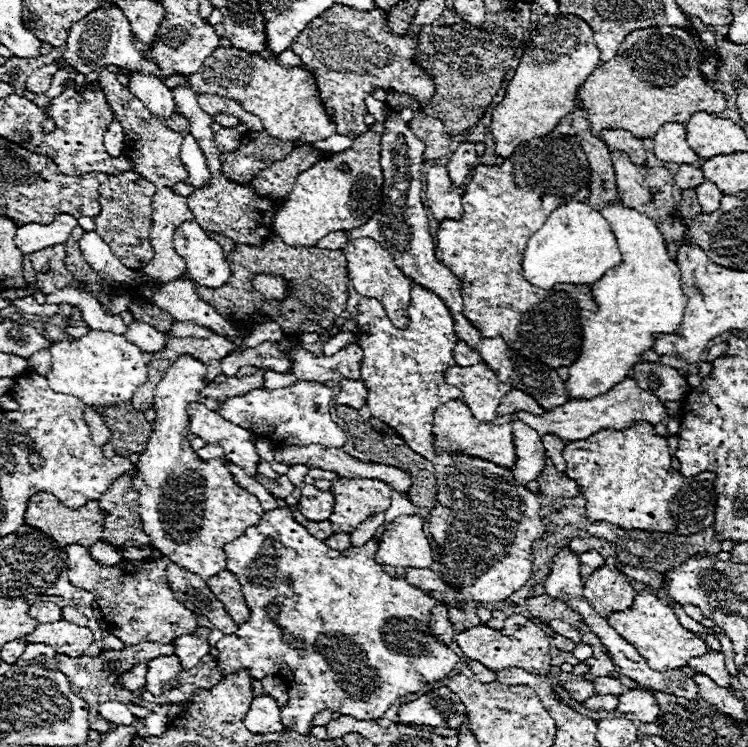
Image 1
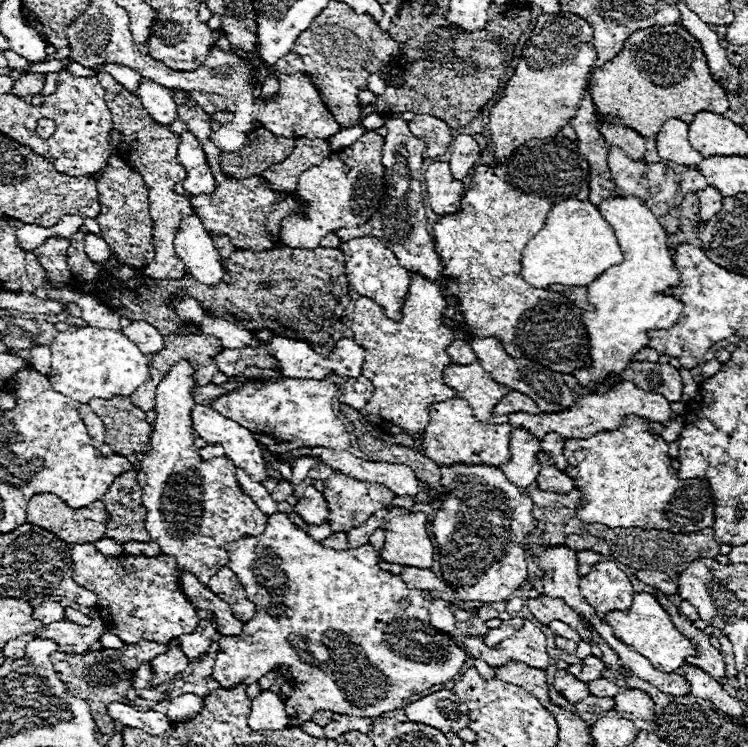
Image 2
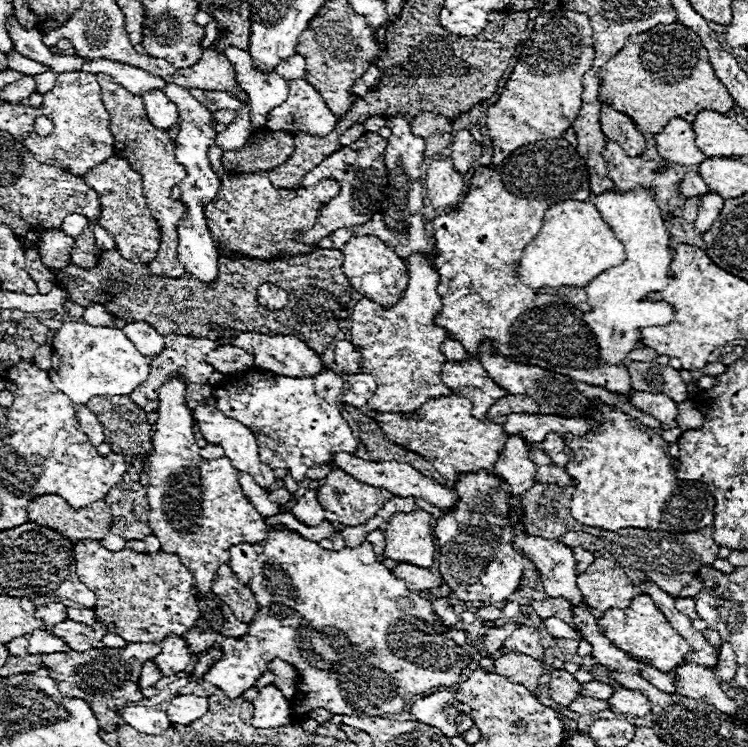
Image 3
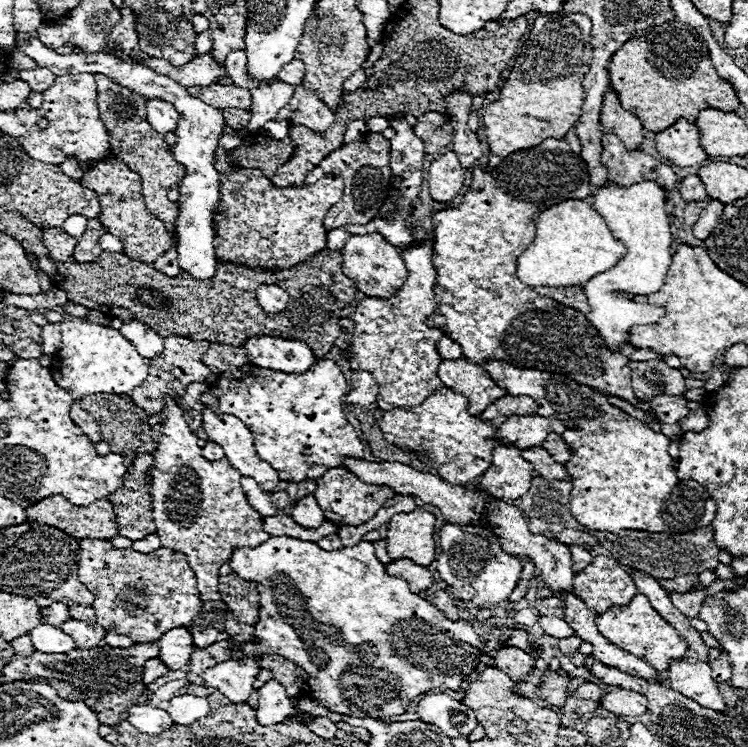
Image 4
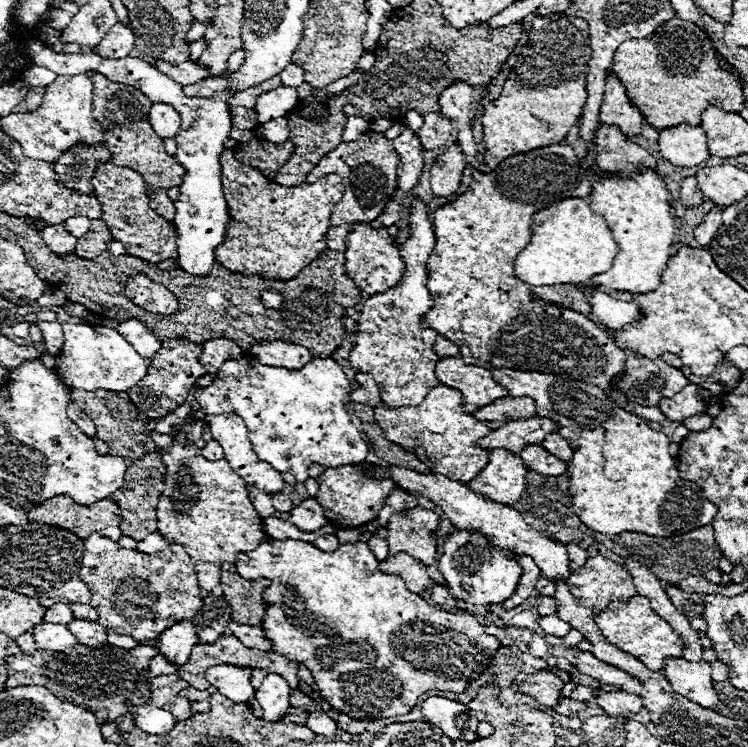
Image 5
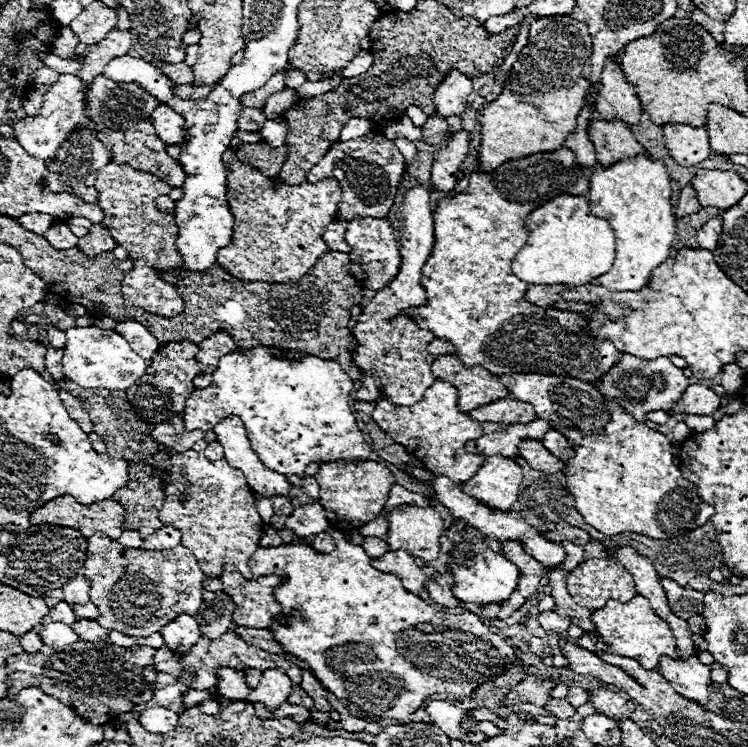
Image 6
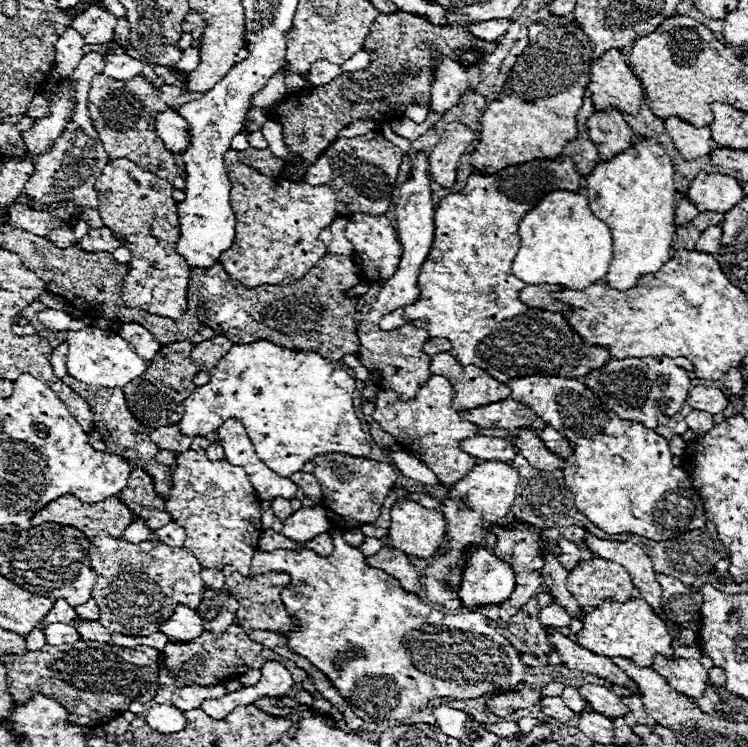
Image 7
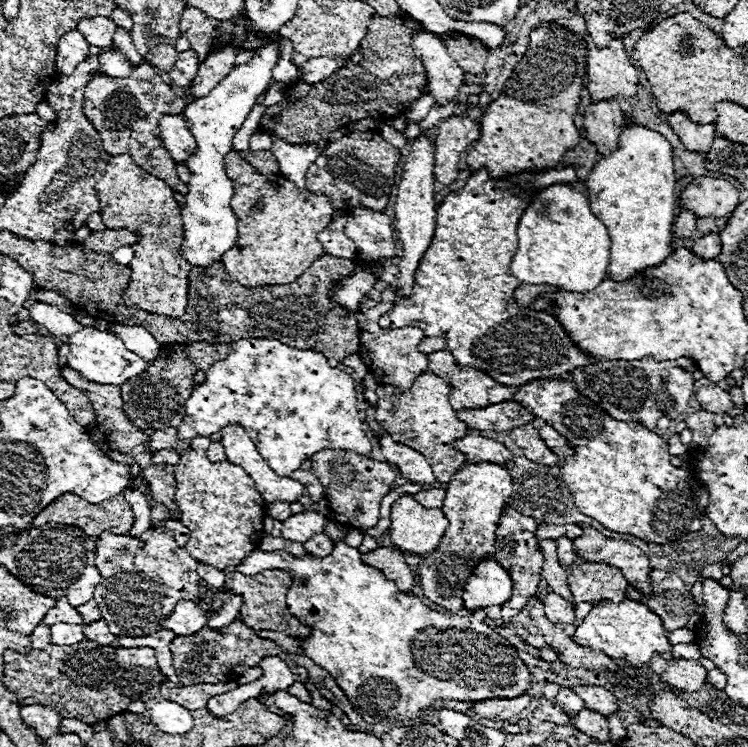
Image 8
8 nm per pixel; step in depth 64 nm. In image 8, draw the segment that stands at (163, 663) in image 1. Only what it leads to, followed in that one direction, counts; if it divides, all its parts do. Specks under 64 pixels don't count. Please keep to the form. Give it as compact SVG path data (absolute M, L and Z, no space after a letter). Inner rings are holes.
M180 600L176 604L176 610L172 612L172 618L164 622L164 628L172 630L176 636L192 636L204 626L206 618L200 606L196 602L186 602L186 600Z

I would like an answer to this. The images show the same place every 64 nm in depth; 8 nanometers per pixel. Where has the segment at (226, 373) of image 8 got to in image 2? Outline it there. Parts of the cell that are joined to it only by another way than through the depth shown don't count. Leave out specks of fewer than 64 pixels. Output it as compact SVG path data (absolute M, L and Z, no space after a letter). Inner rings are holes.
M286 378L282 382L248 382L236 392L228 392L212 402L214 410L220 410L224 418L240 422L240 426L252 430L256 440L266 446L274 456L286 454L300 446L324 446L334 450L350 448L350 434L346 426L336 418L332 410L332 398L338 394L338 386L328 378L324 380L300 380ZM298 458L298 460L292 460L290 462L292 464L292 484L294 486L298 486L304 478L306 478L306 474L308 474L308 470L310 468L314 468L316 464L318 464L318 460L316 458Z

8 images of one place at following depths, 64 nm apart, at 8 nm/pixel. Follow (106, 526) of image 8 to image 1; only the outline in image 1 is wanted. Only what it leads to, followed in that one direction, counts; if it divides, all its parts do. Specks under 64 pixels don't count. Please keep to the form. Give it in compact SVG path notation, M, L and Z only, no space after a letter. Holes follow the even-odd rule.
M38 492L38 494L34 494L28 500L26 524L28 526L36 526L38 530L44 530L60 546L80 544L80 546L88 546L90 548L92 544L96 544L102 538L102 532L104 532L104 516L100 514L98 502L88 502L84 506L80 506L78 510L70 510L68 506L64 506L60 500L56 500L48 492Z

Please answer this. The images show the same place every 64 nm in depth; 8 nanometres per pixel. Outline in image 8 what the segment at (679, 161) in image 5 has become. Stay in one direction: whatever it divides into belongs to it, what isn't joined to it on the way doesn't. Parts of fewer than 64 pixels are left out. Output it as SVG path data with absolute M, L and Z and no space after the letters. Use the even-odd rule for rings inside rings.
M674 112L666 116L666 124L674 130L688 152L708 152L714 142L714 124L698 126L690 122L684 112Z

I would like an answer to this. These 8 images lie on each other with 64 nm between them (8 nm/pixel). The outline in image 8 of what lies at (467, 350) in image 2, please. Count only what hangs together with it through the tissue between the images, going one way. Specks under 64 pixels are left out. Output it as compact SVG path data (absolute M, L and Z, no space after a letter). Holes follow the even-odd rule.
M424 338L418 348L424 354L432 354L432 352L438 352L438 350L446 350L446 342L442 338Z

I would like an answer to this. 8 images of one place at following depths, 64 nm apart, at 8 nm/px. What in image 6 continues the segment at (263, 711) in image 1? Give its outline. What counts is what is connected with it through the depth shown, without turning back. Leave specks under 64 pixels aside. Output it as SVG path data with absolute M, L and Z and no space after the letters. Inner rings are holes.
M280 668L264 670L262 682L258 684L258 688L252 690L252 694L246 698L246 702L262 702L272 712L282 702L288 700L290 690L292 690L292 682Z

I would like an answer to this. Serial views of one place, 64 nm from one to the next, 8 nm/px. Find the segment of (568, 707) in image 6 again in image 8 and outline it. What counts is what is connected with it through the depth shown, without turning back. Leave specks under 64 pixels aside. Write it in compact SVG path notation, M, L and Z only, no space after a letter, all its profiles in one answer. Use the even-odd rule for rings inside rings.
M542 700L542 704L534 710L534 718L554 722L554 724L560 724L560 726L568 724L572 720L570 714L566 714L556 700Z

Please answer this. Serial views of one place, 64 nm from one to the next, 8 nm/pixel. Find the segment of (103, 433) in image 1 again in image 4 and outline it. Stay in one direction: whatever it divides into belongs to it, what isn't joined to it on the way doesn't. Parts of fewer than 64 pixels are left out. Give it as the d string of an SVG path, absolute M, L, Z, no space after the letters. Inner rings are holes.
M78 404L72 406L72 410L70 410L70 418L84 430L84 434L88 434L88 438L90 438L92 444L96 444L96 442L102 440L100 426L98 426L96 420L92 418L92 414L88 414L86 410L82 410Z

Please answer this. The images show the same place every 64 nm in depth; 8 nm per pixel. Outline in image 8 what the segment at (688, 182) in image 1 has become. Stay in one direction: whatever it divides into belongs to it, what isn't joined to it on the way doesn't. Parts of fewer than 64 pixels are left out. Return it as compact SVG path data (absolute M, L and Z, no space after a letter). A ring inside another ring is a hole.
M680 208L678 216L676 216L676 224L674 224L674 234L676 236L692 236L692 232L696 230L696 216L694 212Z

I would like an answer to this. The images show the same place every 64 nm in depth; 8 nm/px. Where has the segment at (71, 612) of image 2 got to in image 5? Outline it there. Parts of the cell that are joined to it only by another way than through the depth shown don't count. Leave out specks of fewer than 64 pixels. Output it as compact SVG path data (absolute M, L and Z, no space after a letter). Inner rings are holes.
M72 604L72 612L80 620L90 620L90 622L98 620L98 614L90 604Z

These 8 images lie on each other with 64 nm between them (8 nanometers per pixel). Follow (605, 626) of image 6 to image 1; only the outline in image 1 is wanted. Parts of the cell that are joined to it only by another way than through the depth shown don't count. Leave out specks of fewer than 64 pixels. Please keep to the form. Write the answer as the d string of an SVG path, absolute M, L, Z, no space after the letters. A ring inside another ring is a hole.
M638 592L634 604L624 612L612 612L608 616L610 626L648 660L648 666L660 672L688 666L688 660L694 656L704 656L708 644L694 632L680 626L678 616L670 604L664 604L656 594Z

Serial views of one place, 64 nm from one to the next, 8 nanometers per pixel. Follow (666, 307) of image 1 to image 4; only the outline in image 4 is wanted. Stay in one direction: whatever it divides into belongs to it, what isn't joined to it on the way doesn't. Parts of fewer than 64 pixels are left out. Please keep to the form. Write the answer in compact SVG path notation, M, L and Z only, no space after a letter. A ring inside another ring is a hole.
M640 182L630 188L622 188L618 184L598 188L592 200L592 208L606 220L614 238L618 238L626 248L626 256L608 272L602 272L588 280L584 286L590 302L590 312L586 314L588 322L596 326L600 336L604 338L610 350L620 350L622 346L630 346L630 328L636 324L652 324L664 318L664 308L652 304L638 304L634 300L616 296L614 292L626 294L652 294L662 290L666 272L672 260L670 244L670 220L666 214L666 200L662 196L662 188L656 182Z

